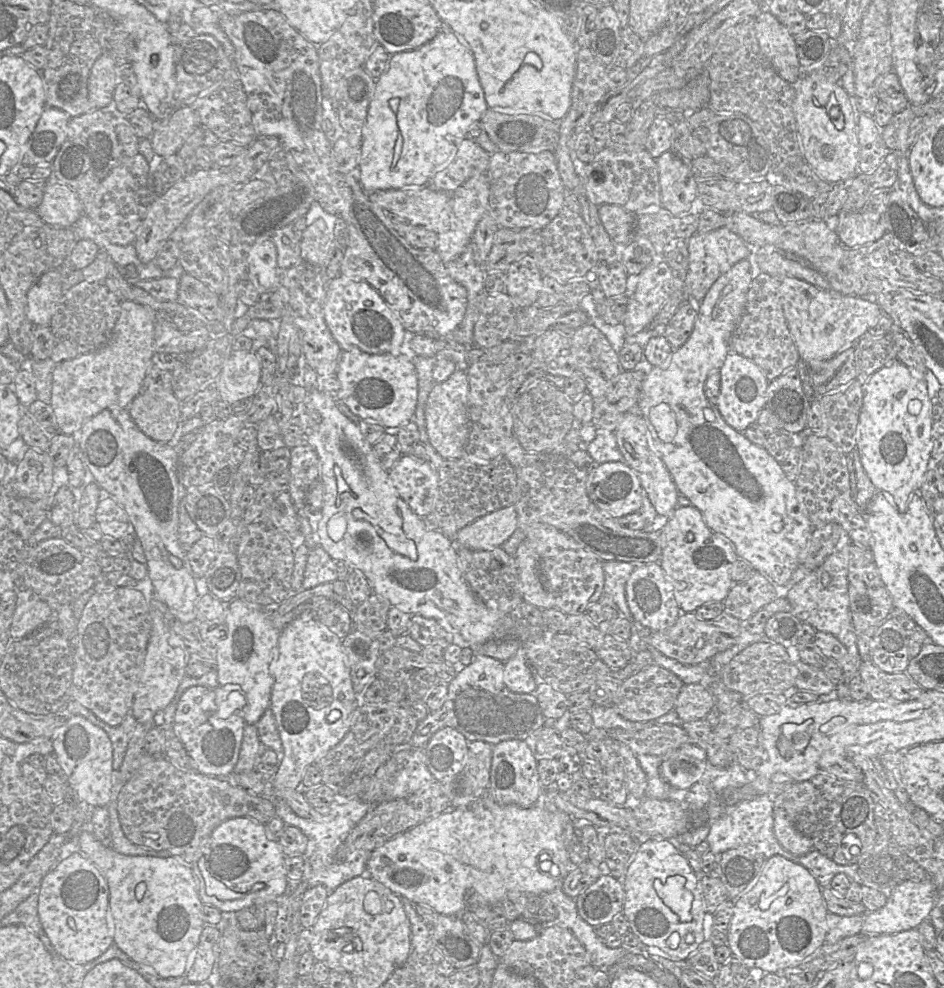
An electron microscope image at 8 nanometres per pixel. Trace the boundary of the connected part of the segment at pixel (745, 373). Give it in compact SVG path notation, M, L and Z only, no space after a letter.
M734 352L728 353L719 372L720 393L715 406L725 422L742 433L756 423L760 411L765 407L770 382L754 362Z

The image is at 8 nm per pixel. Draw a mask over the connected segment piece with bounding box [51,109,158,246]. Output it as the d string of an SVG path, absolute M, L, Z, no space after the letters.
M96 109L90 113L71 117L67 138L51 163L52 178L68 185L78 196L87 215L116 245L132 245L147 212L158 196L154 192L154 180L150 175L149 162L140 154L123 154L116 137L116 114L112 109Z

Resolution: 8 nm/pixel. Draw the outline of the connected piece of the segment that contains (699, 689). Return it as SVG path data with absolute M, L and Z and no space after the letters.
M684 684L674 710L683 722L704 719L714 706L714 698L701 684Z

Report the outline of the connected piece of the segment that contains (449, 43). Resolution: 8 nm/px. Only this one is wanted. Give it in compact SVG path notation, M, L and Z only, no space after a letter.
M444 27L420 48L391 55L387 69L376 79L363 126L358 182L367 193L427 185L438 171L452 162L468 127L480 121L488 109L473 54L460 34Z

